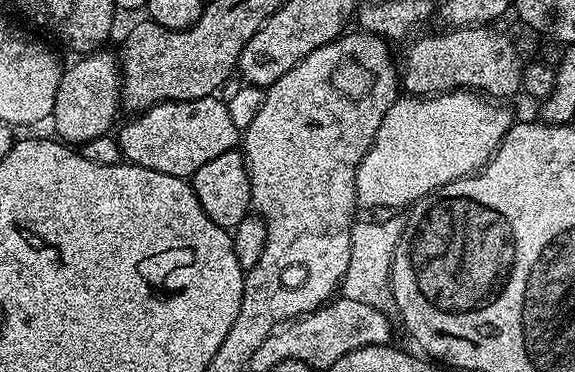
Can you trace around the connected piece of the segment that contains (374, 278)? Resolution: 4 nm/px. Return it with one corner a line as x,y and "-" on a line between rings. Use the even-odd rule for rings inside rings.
392,213
389,219
381,223
353,222
350,237
350,265
344,274
342,284
343,298
350,301
363,301
374,309
388,313
396,306
392,296
392,262
396,256
396,247
404,232
405,220
399,214

